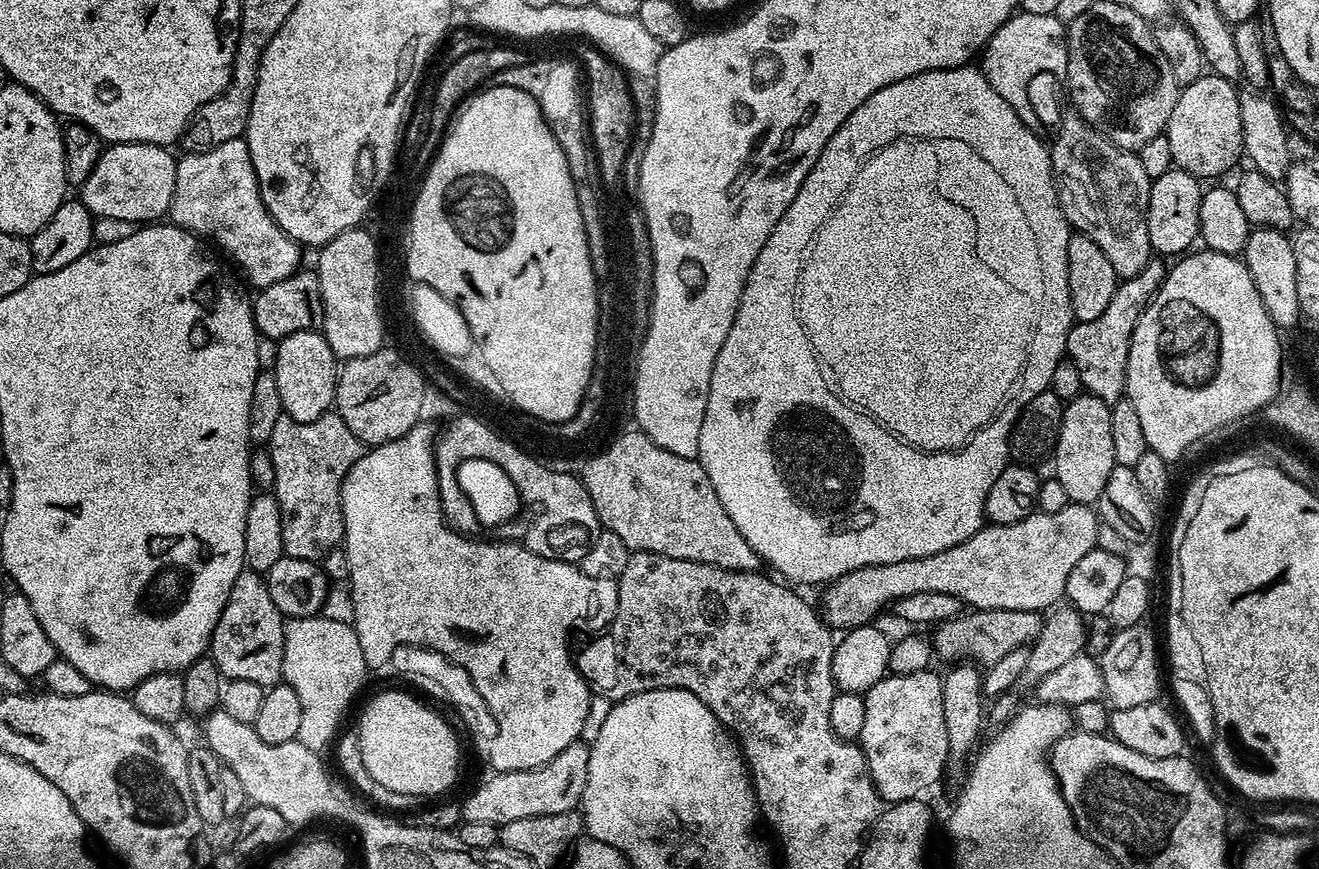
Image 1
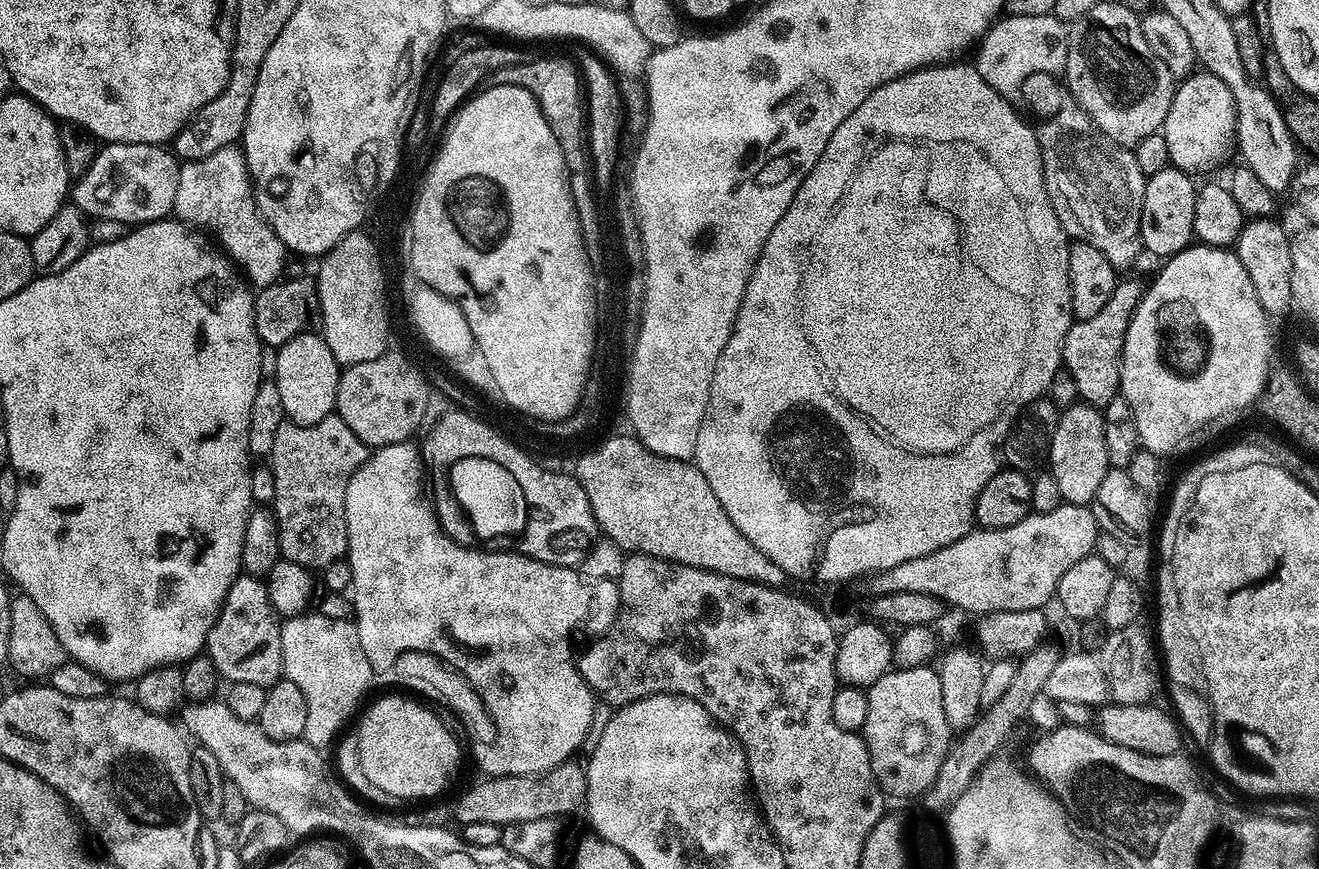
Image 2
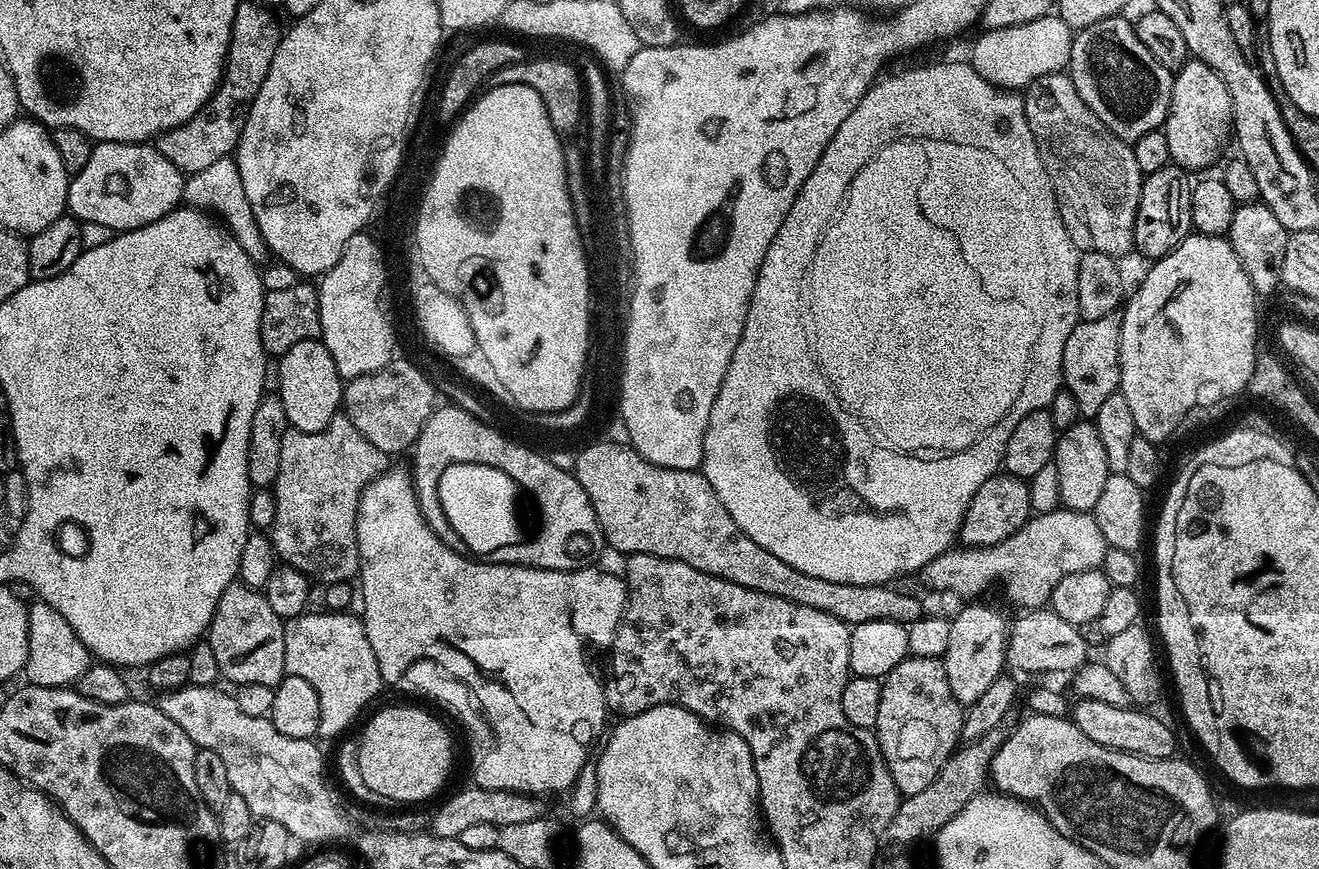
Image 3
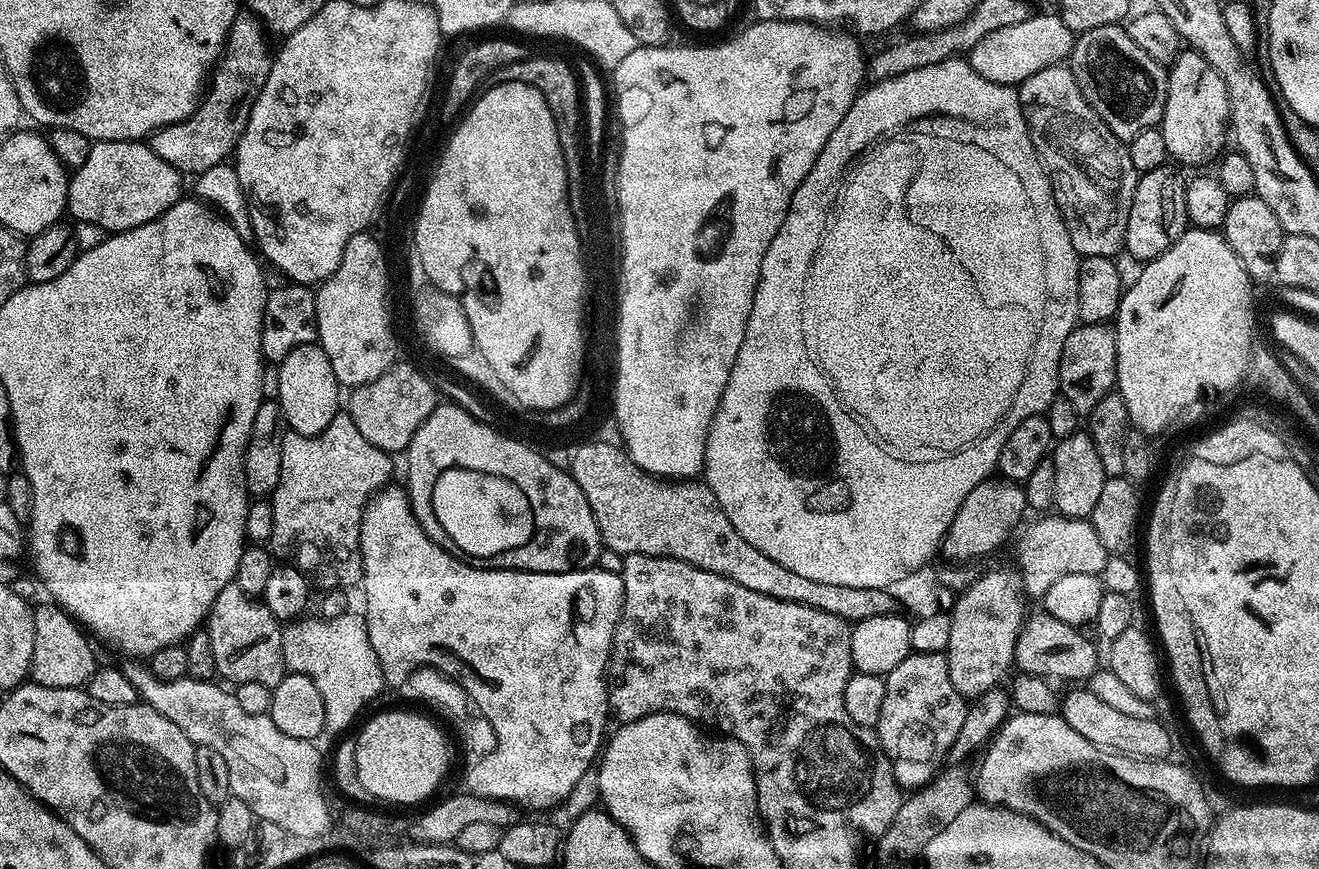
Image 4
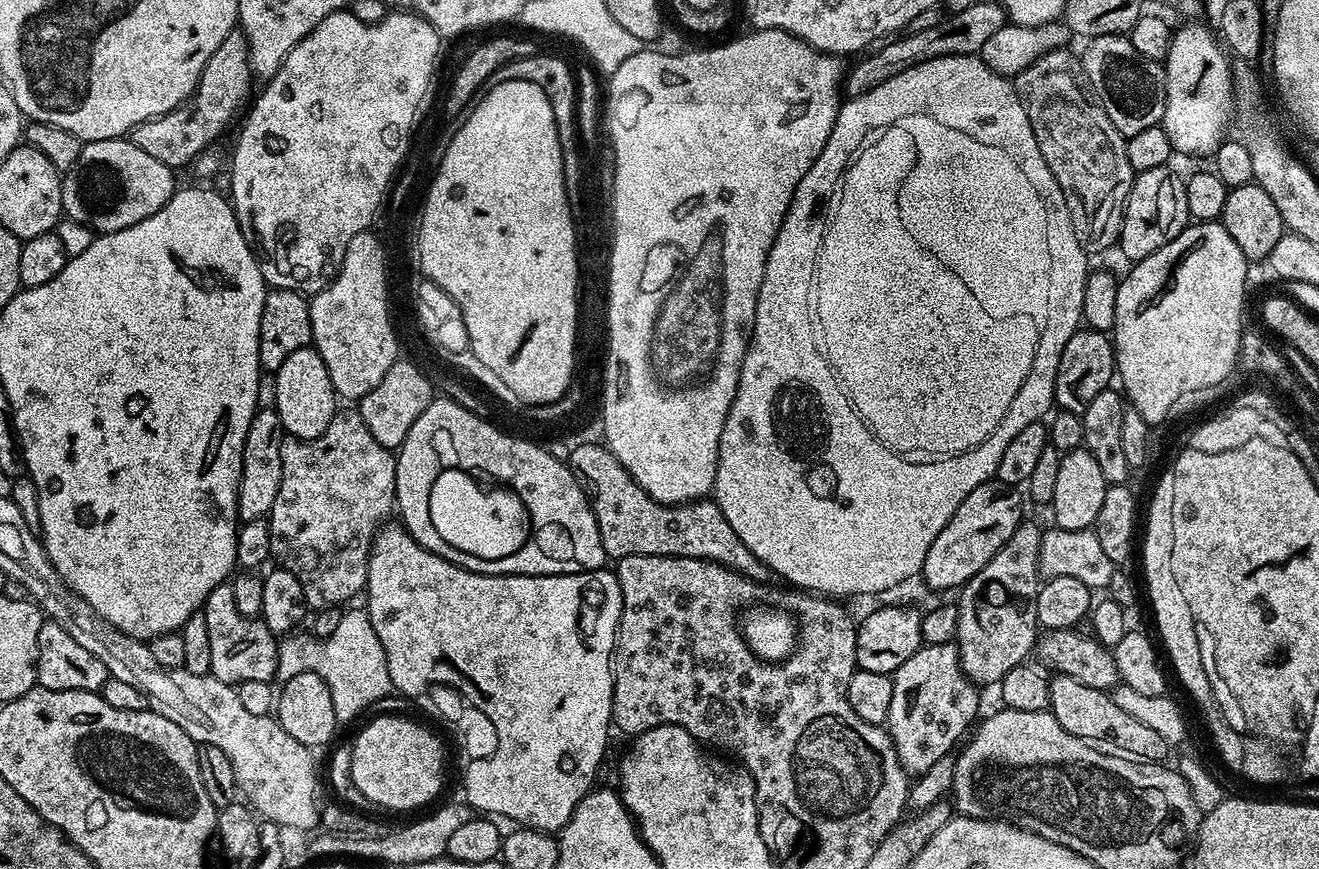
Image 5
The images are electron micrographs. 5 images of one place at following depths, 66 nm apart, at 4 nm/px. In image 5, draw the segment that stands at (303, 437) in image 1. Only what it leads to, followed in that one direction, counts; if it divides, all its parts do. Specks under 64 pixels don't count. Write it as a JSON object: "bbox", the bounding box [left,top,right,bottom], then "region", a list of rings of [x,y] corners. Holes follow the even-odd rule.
{"bbox":[267,410,396,609],"region":[[[340,410],[318,438],[300,440],[297,436],[285,435],[280,457],[282,482],[278,486],[278,498],[274,498],[274,506],[267,517],[271,559],[302,582],[304,602],[309,609],[347,605],[352,602],[347,600],[365,591],[372,542],[381,525],[391,517],[388,515],[394,512],[396,458],[393,449],[382,446],[382,442],[366,430],[366,422],[362,422],[359,411]]]}

